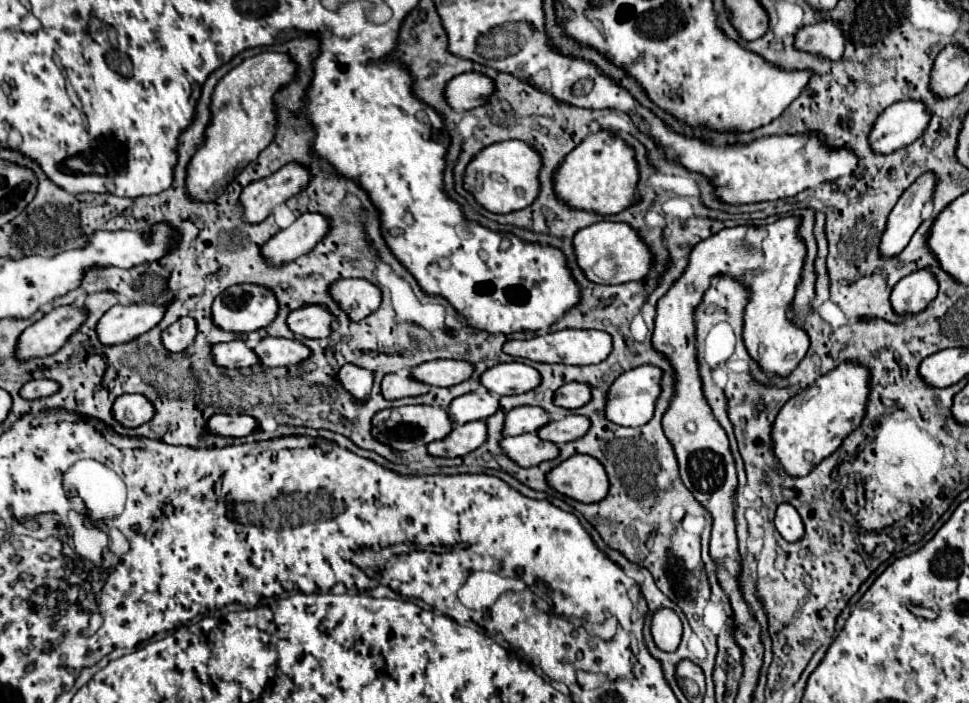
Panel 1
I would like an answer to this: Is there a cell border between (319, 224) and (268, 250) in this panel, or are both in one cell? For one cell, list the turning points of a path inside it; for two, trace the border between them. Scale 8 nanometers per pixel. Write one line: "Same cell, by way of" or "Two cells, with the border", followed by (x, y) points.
Same cell, by way of (301, 244)

